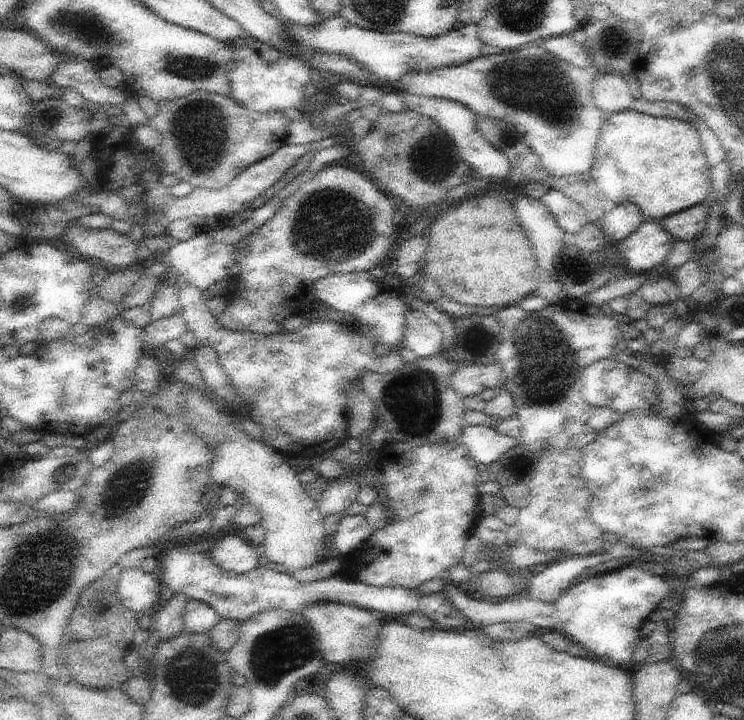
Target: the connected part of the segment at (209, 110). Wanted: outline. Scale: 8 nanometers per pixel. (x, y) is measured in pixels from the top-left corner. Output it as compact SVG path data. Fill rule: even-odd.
M203 90L194 91L175 101L161 102L156 116L148 120L149 126L158 130L163 138L156 151L164 162L165 174L174 174L193 187L206 187L210 190L228 186L249 166L266 160L282 148L288 136L288 123L289 118L284 116L283 111L261 113L247 109L234 97Z

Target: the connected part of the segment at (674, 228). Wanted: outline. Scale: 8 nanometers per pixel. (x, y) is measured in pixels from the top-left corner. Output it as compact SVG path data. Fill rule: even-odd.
M704 203L660 219L662 228L676 240L690 243L708 226L708 207Z

